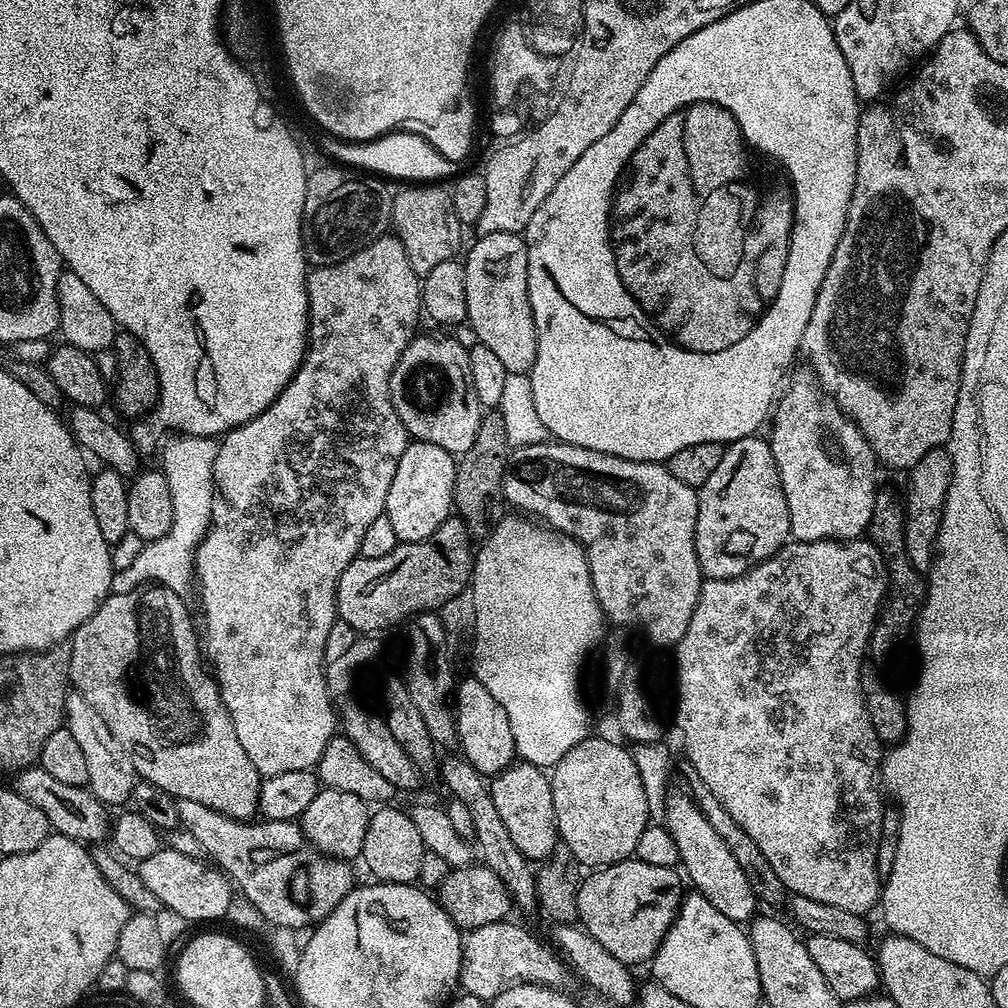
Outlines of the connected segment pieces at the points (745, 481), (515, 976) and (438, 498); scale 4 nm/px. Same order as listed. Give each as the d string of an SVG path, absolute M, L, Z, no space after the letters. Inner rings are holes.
M753 434L733 440L725 447L722 462L714 474L698 490L698 522L696 523L696 553L701 577L709 580L729 580L749 572L756 564L768 560L779 548L789 543L790 510L786 506L786 494L782 490L782 478L774 462L772 445L763 435Z
M511 919L490 922L471 929L463 937L459 987L467 995L491 1002L499 992L505 992L515 983L544 984L548 988L558 989L565 987L568 974L570 976L569 965L534 933L527 932L520 924L512 923Z
M412 440L402 458L398 458L398 470L394 470L394 482L390 482L390 494L386 494L383 516L390 518L399 543L431 540L438 526L442 526L442 522L453 515L456 462L457 457L442 450L442 446L421 440Z

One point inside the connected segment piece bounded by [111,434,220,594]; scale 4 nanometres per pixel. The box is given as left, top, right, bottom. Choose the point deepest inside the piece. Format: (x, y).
(188, 464)

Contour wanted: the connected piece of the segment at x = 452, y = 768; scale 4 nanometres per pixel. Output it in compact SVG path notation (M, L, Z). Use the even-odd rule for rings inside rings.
M448 754L439 761L438 774L442 776L446 784L448 793L453 799L462 802L473 817L474 842L478 849L478 856L481 863L503 880L507 887L507 892L512 896L513 905L520 911L533 910L537 907L537 886L536 875L533 865L518 850L514 842L511 841L510 834L507 833L506 826L503 825L502 818L499 817L498 810L495 809L492 791L480 772L474 770L471 763L461 755Z

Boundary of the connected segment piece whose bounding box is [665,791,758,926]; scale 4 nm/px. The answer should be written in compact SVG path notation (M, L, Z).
M673 791L665 802L665 827L668 827L674 837L674 843L678 845L683 875L687 883L692 883L691 887L702 893L706 902L710 902L710 906L726 914L726 918L730 918L736 924L747 925L758 912L754 890L746 874L742 874L738 858L730 854L730 846L722 842L722 834L716 833L714 826L710 826L706 814L702 814L691 795L681 792Z

